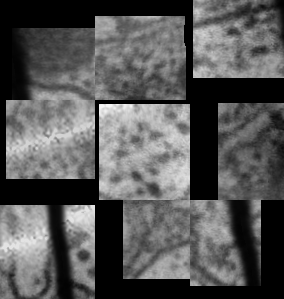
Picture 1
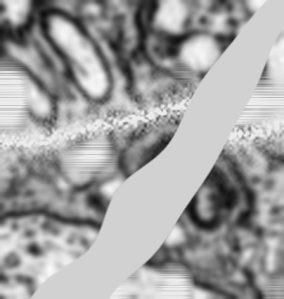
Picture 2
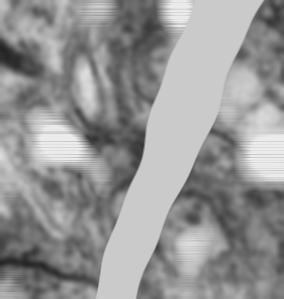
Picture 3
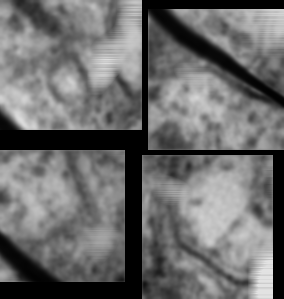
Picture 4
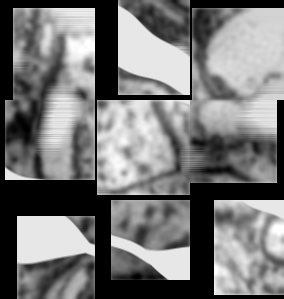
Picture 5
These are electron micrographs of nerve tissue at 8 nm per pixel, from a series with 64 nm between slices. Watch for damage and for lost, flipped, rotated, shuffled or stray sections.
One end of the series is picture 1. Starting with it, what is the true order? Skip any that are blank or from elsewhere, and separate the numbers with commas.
1, 2, 3, 4, 5

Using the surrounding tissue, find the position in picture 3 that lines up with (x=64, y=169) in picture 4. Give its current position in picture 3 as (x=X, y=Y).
(x=219, y=214)

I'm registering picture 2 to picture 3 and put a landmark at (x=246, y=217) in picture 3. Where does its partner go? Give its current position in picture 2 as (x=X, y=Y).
(x=269, y=179)

